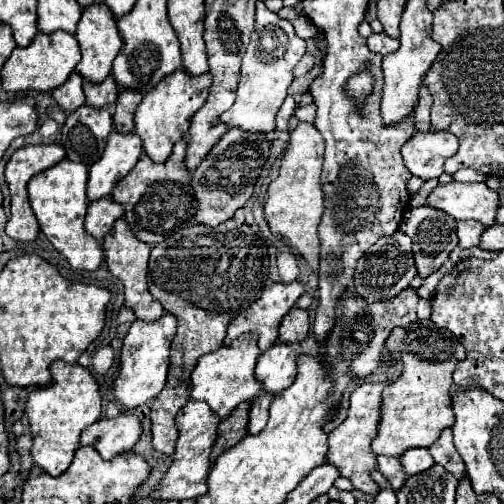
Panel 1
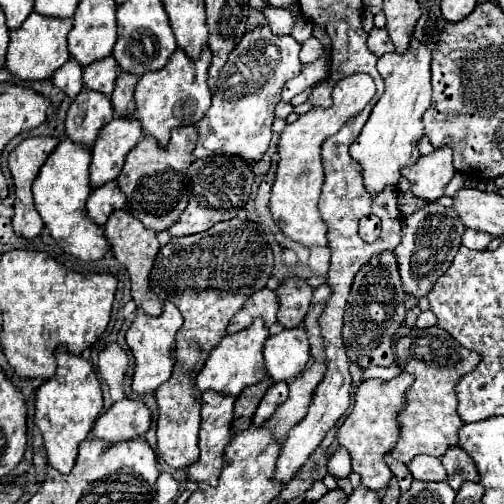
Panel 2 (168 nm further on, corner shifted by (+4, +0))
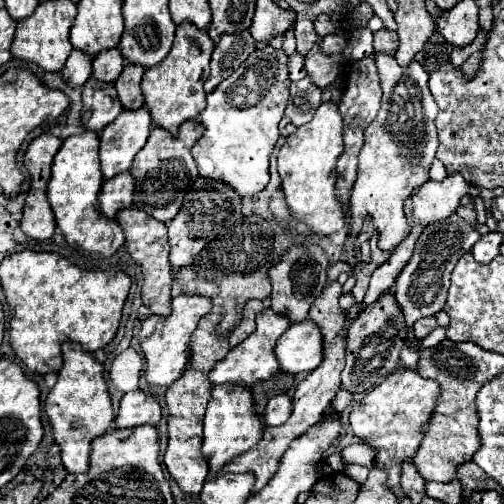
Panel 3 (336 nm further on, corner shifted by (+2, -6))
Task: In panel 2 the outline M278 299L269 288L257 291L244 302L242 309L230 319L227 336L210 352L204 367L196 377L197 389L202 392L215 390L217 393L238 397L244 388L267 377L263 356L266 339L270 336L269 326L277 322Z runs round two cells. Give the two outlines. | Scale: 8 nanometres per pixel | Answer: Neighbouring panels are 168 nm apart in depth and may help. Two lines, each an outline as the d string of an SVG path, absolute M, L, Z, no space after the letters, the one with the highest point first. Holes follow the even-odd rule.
M269 288L257 291L244 302L242 309L230 319L226 330L227 334L240 332L252 324L254 318L260 317L269 326L277 322L278 299L276 293Z
M254 318L248 328L227 334L220 344L210 352L204 367L196 377L197 389L202 392L215 390L217 393L231 394L238 397L244 388L252 386L267 377L265 360L263 356L266 339L270 336L268 324L263 318Z

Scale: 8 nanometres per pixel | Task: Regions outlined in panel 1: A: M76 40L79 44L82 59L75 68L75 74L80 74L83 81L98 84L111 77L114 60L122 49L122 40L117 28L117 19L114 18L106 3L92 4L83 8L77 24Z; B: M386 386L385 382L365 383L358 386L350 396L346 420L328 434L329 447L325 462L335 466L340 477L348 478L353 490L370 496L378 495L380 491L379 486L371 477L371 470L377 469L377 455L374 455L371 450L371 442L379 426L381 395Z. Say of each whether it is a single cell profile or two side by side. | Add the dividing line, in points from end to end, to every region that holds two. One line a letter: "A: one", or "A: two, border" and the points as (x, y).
A: one
B: one

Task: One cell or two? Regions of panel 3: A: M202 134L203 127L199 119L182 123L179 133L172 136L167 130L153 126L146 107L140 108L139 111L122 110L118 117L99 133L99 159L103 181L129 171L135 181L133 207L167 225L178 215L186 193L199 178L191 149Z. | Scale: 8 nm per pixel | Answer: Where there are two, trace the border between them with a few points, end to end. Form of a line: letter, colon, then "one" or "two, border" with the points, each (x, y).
A: two, border (152, 125), (147, 140), (133, 157), (129, 170)

